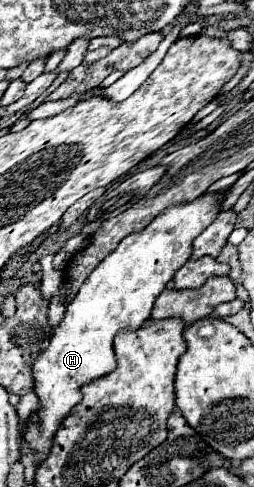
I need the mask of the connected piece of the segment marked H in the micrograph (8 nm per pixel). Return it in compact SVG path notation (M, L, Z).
M226 192L204 194L194 202L166 208L166 212L156 216L156 220L144 232L126 236L118 248L92 270L74 300L66 306L62 322L52 332L50 346L32 364L32 392L38 396L38 408L32 412L26 424L28 428L24 430L24 442L28 444L36 462L46 460L58 424L62 424L66 412L70 412L82 400L80 388L116 368L112 348L114 336L120 330L138 330L148 320L158 292L162 292L174 272L188 262L192 240L212 224L224 198Z

